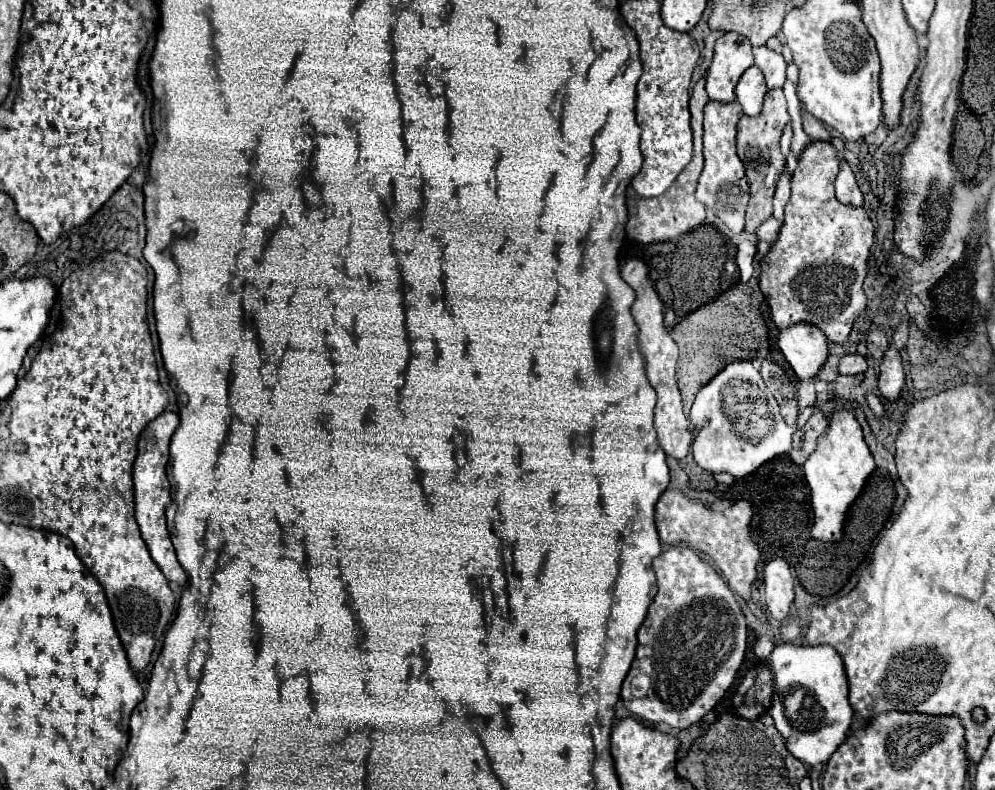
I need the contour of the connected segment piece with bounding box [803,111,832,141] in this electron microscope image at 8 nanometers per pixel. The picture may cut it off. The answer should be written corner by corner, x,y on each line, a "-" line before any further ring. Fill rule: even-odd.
806,111
803,118
803,129
812,141
830,141
832,139
823,124

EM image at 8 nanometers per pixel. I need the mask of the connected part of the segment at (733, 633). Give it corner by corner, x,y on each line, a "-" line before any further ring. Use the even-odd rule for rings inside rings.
672,545
652,561
652,567
656,573
658,593
652,599
646,619
638,631
636,657
622,685
622,703
636,719
648,723
666,723
674,729
686,729
696,721
700,721
710,709
714,709
716,703
730,689
746,653
746,641
748,641
746,617
740,605
736,603
734,593
728,589
722,577
714,571
712,565
700,559
700,555
694,549
-
640,673
648,675
652,681
658,681
656,687
652,687
652,693
644,699
636,699
630,687
630,681

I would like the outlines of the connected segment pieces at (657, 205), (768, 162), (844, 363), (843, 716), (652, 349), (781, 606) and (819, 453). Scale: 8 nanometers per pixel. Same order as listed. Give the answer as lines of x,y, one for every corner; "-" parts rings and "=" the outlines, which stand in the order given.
700,79
692,91
690,97
690,113
692,113
692,133
694,133
694,157
692,161
684,167
684,171
676,177
676,183
662,193
660,197
652,197
652,199
644,199
638,197
634,193
632,187
628,187
626,191
626,207
628,207
628,221
626,221
626,235
638,243
658,243
658,241
668,241
672,237
680,237
692,229
696,229
698,225
704,223
706,213
704,213
704,205
700,201
696,201
694,191
696,191
696,183
698,177
702,173
704,167
704,157
702,157
702,109
708,103
708,95
704,91
704,79
=
770,89
766,93
760,115
756,117
742,115
738,121
738,157
746,167
746,177
752,193
746,211
746,231
752,235
756,235
756,229
772,215
772,195
784,167
784,155
780,153
780,135
786,121
788,121
788,111
786,111
786,97
782,89
=
846,353
840,363
838,363
838,371
842,375
858,375
866,371
866,359
858,353
=
776,645
764,659
774,675
774,695
768,709
776,729
786,741
786,749
804,765
826,763
842,745
852,721
848,703
848,681
840,655
830,645
=
626,259
620,267
622,279
636,291
636,301
632,305
632,317
638,327
638,349
644,355
646,361
646,377
654,391
658,393
658,403
654,407
654,427
658,433
658,445
666,451
666,455
682,459
690,451
694,433
692,425
682,413
682,399
676,385
676,361
678,361
678,345
670,337
670,329
664,324
662,315
662,303
656,295
654,287
648,283
648,271
646,265
638,259
=
774,559
764,567
764,591
772,619
784,621
794,601
794,575
784,559
=
836,409
832,411
828,421
830,421
828,429
818,437
816,451
802,465
806,481
812,491
812,511
814,511
812,537
824,543
842,539
842,525
844,525
842,521
846,519
846,511
860,495
868,475
876,469
854,411

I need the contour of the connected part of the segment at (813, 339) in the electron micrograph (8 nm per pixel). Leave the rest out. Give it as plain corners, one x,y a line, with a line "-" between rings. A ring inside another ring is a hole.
792,323
780,329
778,347
800,379
814,377
828,357
828,339
812,323

